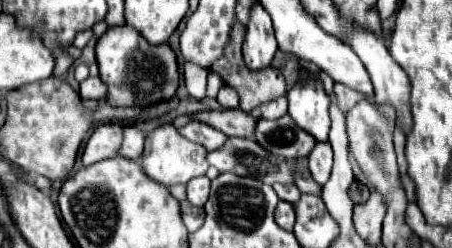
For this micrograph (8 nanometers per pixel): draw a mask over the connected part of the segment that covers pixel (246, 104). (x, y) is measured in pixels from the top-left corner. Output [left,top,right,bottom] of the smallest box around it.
[211,21,287,111]

